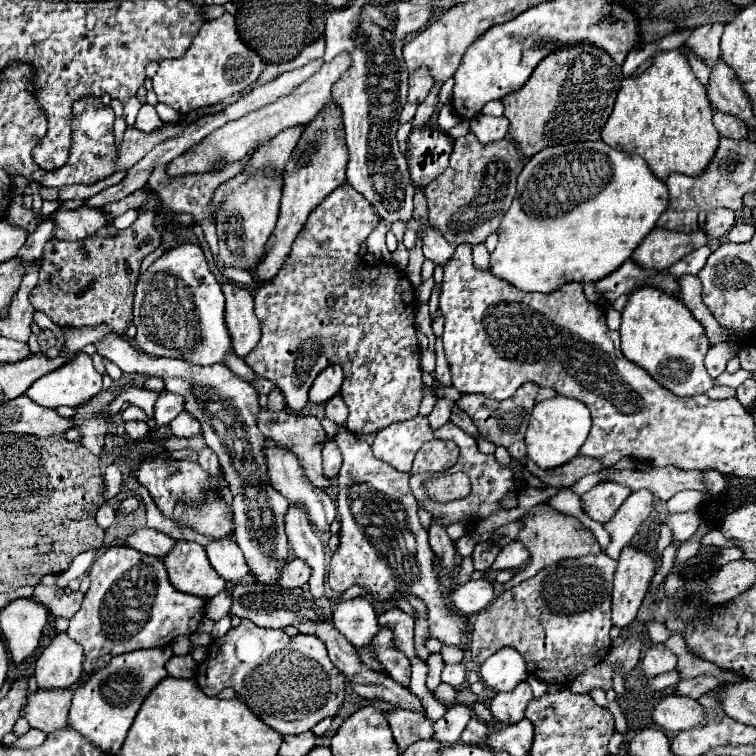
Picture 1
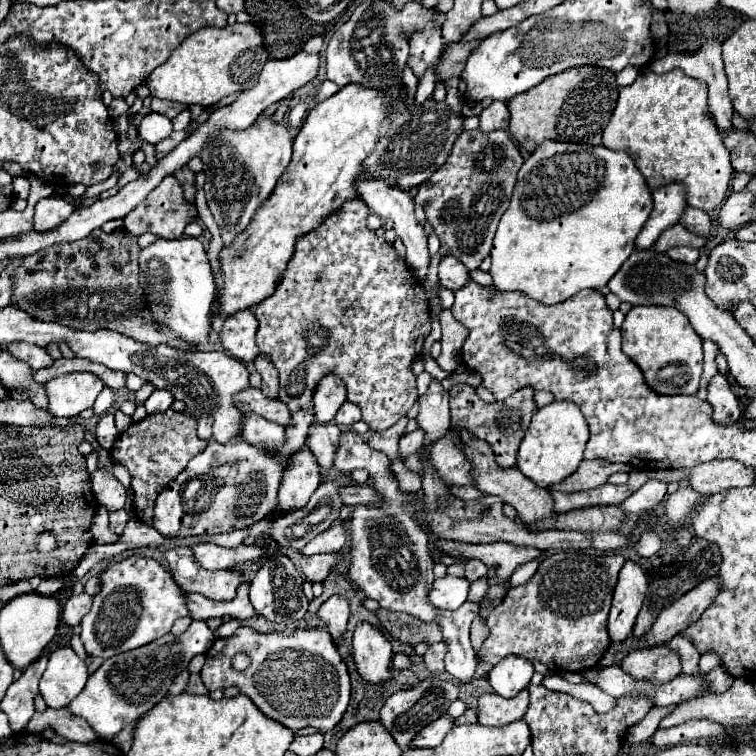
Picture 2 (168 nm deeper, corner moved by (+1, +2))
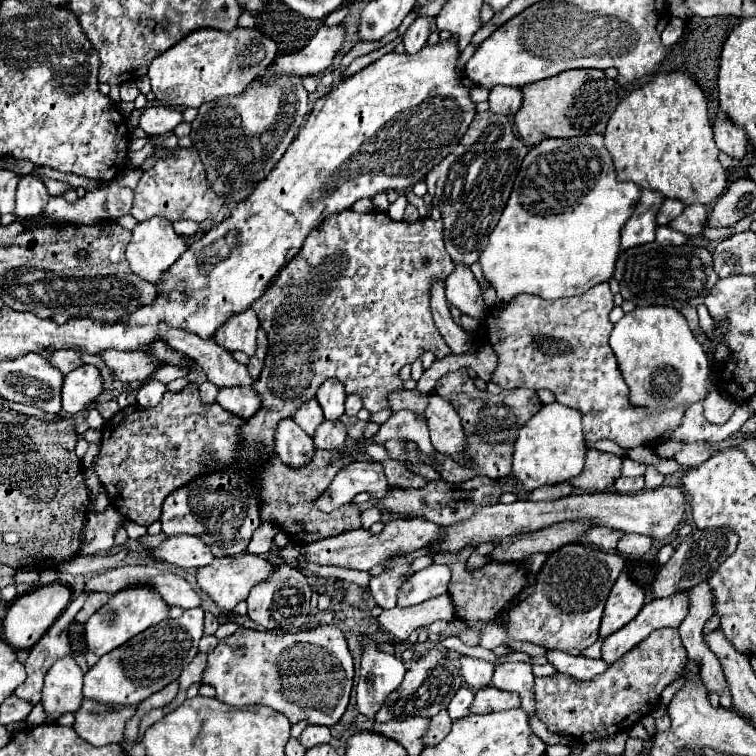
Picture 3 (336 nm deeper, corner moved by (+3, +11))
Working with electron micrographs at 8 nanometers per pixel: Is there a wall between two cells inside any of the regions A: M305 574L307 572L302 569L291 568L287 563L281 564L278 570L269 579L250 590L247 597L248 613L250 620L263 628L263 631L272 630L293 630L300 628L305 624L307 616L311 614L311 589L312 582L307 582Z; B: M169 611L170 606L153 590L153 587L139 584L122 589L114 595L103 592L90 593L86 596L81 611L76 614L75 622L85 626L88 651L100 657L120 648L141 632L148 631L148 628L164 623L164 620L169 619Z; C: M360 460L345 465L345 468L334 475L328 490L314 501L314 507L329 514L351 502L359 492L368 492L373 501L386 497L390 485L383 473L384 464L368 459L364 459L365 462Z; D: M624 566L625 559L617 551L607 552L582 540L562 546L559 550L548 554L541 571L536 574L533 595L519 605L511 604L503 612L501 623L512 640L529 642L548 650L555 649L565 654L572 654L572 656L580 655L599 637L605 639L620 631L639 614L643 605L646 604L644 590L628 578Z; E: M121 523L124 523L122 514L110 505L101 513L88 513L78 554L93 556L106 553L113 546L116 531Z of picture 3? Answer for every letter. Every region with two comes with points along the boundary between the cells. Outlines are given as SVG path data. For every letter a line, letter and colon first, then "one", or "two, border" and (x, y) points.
A: one
B: two, border (110, 595), (105, 603), (86, 620), (84, 625)
C: one
D: two, border (623, 571), (610, 588), (604, 603), (598, 627), (598, 634), (600, 636)
E: one

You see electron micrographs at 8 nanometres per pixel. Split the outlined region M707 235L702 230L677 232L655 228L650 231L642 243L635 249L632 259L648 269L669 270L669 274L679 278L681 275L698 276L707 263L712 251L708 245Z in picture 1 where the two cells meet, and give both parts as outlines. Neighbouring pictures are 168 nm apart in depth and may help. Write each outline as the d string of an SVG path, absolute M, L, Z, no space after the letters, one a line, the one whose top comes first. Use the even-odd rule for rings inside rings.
M655 228L642 240L631 258L644 268L669 270L673 263L707 243L707 235L702 230L677 232Z
M708 245L699 247L682 257L677 263L673 263L672 268L669 268L669 274L676 276L676 278L688 274L698 276L711 254L712 251Z

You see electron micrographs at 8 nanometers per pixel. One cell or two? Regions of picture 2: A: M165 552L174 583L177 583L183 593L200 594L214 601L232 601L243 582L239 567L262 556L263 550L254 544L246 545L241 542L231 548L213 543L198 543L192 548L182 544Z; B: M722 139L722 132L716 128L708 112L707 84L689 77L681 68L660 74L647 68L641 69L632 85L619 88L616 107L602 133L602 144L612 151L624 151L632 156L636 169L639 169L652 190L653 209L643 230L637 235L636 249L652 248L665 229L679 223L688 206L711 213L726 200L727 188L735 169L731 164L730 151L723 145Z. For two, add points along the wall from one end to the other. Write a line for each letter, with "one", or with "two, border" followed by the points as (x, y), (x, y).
A: two, border (192, 548), (191, 552), (194, 559), (205, 568), (210, 570), (230, 568), (238, 570)
B: two, border (652, 190), (667, 182), (680, 181), (686, 189), (686, 203), (688, 205)

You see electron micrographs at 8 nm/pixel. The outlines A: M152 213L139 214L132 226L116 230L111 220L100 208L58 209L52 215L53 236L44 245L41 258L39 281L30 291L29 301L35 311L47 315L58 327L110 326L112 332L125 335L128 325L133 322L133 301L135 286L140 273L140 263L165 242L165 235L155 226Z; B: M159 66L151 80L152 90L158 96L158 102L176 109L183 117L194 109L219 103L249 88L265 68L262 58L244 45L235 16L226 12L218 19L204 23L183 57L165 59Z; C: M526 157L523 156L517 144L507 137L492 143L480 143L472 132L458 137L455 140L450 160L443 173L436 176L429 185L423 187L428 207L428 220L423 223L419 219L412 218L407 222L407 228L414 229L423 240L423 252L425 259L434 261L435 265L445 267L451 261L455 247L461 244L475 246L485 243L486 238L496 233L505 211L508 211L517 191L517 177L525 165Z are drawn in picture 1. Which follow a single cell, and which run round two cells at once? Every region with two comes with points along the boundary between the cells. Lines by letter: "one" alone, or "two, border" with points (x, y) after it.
A: two, border (110, 225), (101, 226), (85, 238), (77, 240), (66, 240), (52, 236)
B: one
C: two, border (427, 222), (441, 235), (454, 247)

